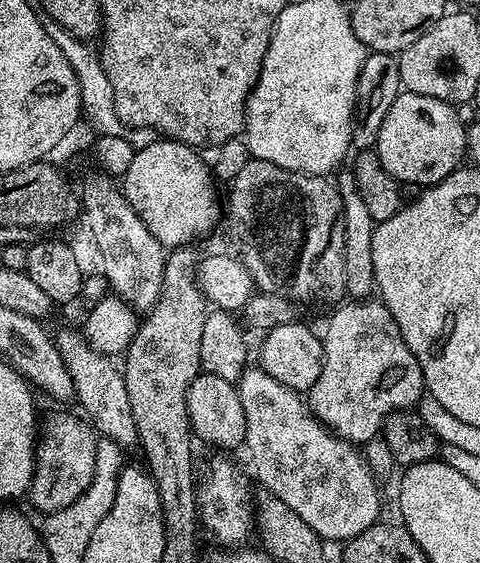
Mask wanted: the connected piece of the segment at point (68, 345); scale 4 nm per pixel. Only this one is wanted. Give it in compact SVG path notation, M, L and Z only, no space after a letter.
M73 328L59 329L57 336L55 332L55 343L67 366L67 374L71 374L73 379L73 395L76 403L81 403L80 411L84 419L92 424L101 436L119 442L126 450L132 450L133 447L136 449L139 444L137 428L135 418L132 417L122 369L110 357L96 352L78 329L77 332Z

